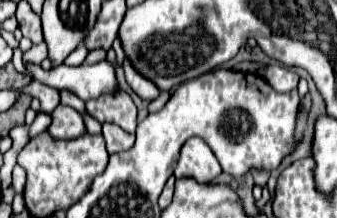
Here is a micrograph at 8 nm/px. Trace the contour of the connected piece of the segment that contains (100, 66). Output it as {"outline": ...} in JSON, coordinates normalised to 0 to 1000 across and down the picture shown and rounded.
{"outline":[[[312,271],[282,298],[175,298],[157,326],[134,326],[134,390],[163,408],[211,408],[246,463],[282,454],[318,417],[341,417],[341,381],[341,317]]]}

